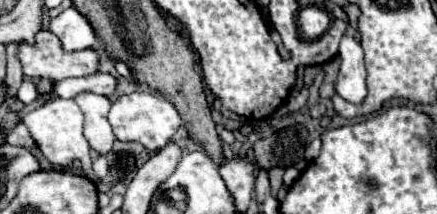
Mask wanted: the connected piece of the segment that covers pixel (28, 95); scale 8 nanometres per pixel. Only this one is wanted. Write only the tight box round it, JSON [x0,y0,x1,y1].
[17,80,37,104]

